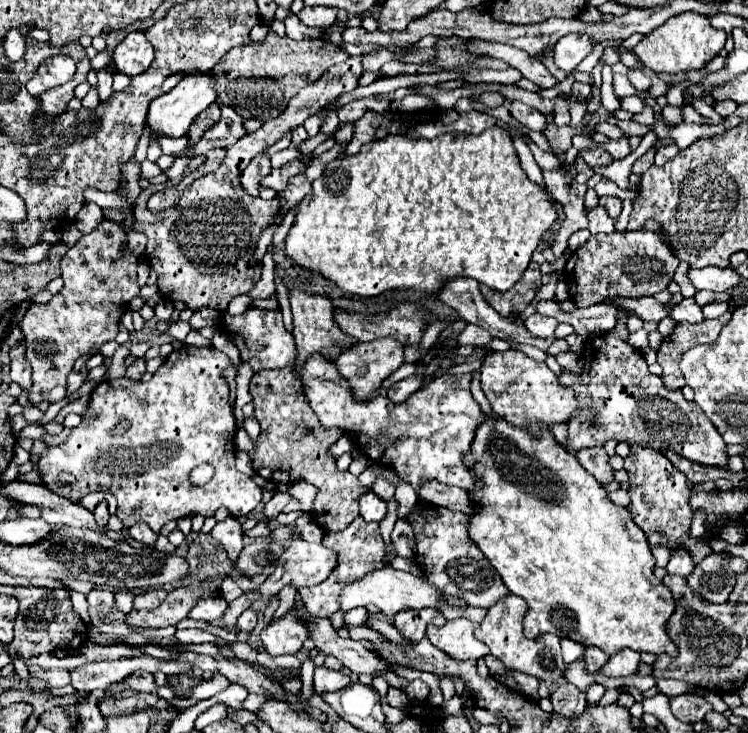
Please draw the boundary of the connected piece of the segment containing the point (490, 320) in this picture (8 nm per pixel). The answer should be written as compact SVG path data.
M454 278L450 282L446 282L446 286L440 288L440 292L436 294L438 300L442 300L444 304L452 306L454 310L458 310L458 314L470 322L470 324L476 324L484 330L488 330L492 336L498 336L498 338L504 338L504 340L510 340L510 342L522 342L522 344L532 344L540 350L548 350L548 346L554 342L554 338L534 338L532 334L528 334L528 330L524 326L516 326L512 318L502 318L494 308L488 306L488 302L484 300L482 292L478 290L478 282L474 282L474 278Z

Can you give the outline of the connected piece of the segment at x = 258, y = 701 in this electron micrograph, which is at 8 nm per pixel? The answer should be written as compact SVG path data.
M248 694L248 698L244 700L242 708L256 712L258 706L262 706L262 702L266 702L266 700L270 700L270 698L274 698L274 696L270 696L270 694Z

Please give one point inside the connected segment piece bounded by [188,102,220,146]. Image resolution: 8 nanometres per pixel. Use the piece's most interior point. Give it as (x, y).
(208, 118)

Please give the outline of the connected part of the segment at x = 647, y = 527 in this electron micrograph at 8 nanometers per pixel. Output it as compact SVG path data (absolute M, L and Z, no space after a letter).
M630 446L630 456L624 460L624 468L630 474L630 506L628 510L632 512L634 522L646 532L648 542L654 544L664 544L668 548L674 548L678 544L684 544L694 562L698 564L702 558L706 558L712 548L702 542L700 538L690 538L688 528L692 524L692 508L688 504L690 498L690 482L682 472L678 472L670 460L656 450L644 448L644 446Z

